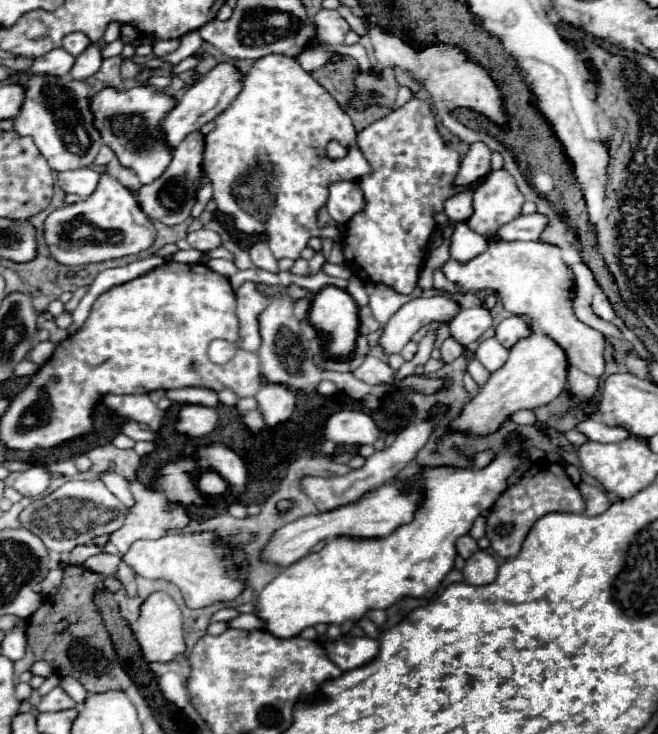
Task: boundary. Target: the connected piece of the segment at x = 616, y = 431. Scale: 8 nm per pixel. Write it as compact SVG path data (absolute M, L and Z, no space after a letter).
M589 419L589 421L579 423L577 431L587 435L591 441L599 441L599 443L615 443L615 441L625 441L631 437L629 431L621 427L607 427L599 419Z

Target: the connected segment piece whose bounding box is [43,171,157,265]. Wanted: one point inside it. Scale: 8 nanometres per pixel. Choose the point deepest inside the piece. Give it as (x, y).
(108, 224)

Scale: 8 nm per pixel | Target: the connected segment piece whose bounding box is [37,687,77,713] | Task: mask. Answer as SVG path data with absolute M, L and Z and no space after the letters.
M55 687L41 699L37 711L41 711L41 713L43 711L63 711L63 709L73 709L73 707L77 707L77 705L67 697L67 693L61 687Z

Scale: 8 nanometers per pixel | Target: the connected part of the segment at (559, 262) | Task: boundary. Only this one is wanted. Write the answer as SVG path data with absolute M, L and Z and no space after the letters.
M493 237L489 239L487 251L467 263L447 259L441 271L449 281L461 285L465 291L495 291L505 311L527 317L533 325L543 329L543 333L555 339L569 359L569 389L581 397L587 413L595 411L591 397L597 393L597 381L603 375L603 351L607 343L599 331L581 323L573 313L571 295L575 293L575 277L561 257L559 245L543 241L501 241Z

